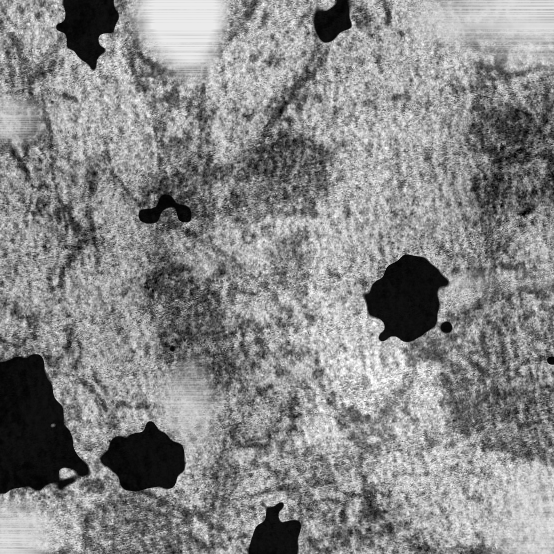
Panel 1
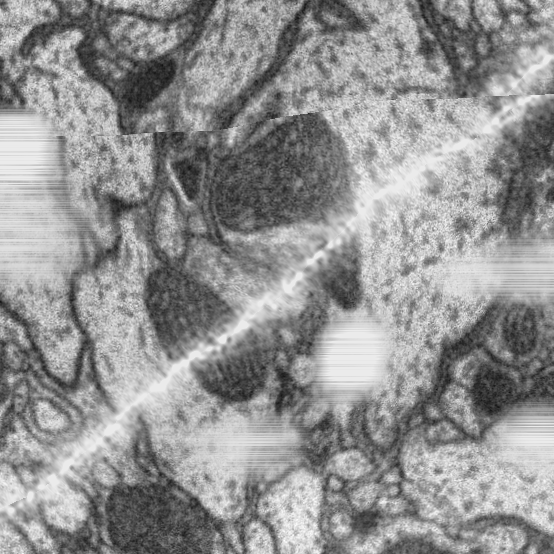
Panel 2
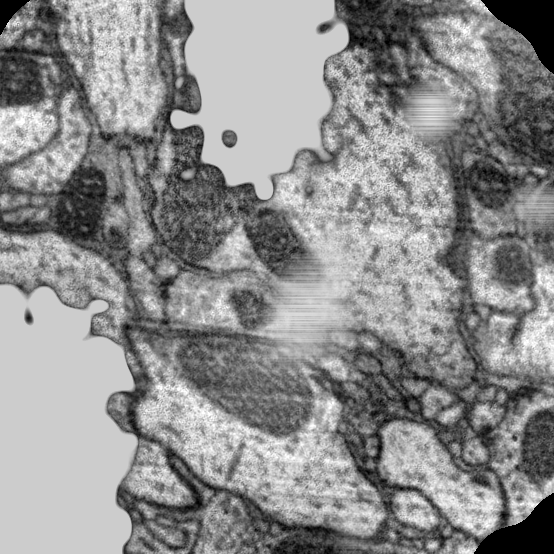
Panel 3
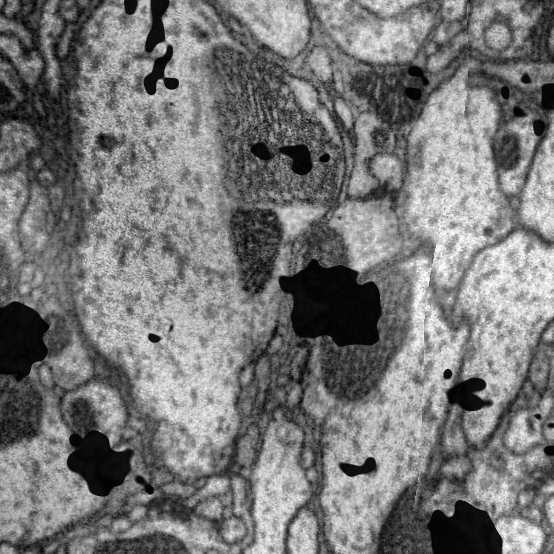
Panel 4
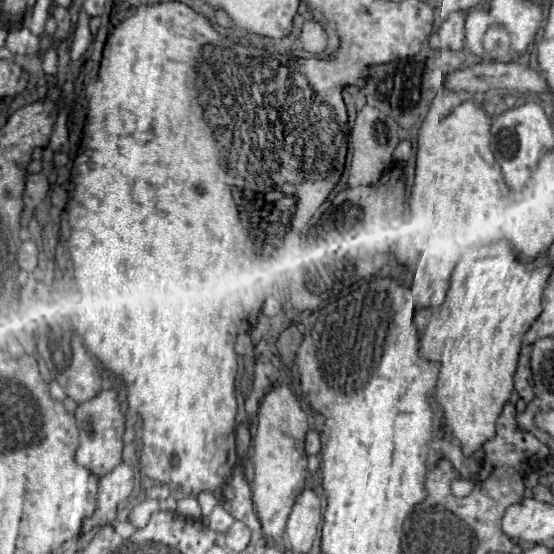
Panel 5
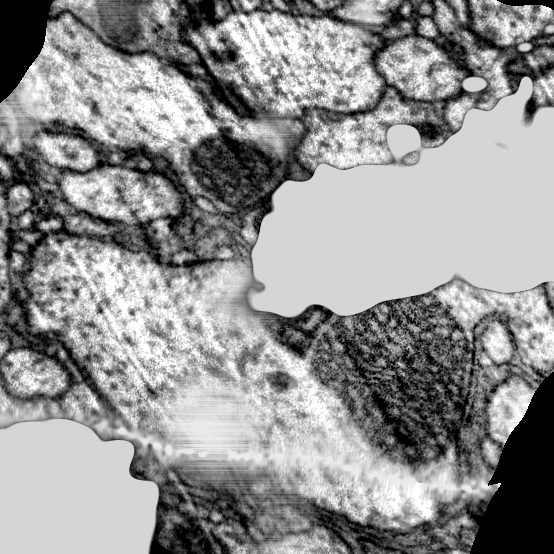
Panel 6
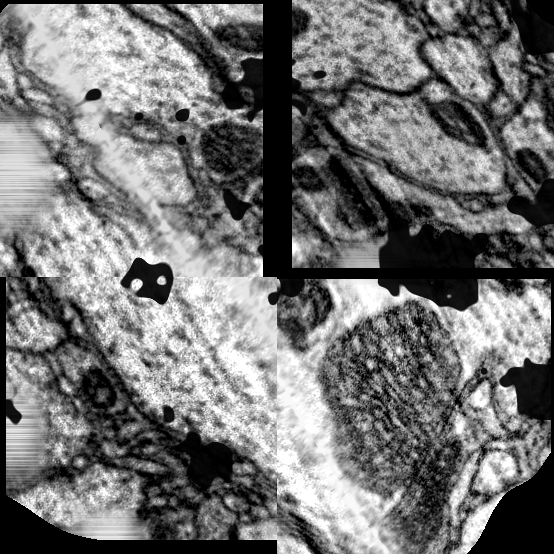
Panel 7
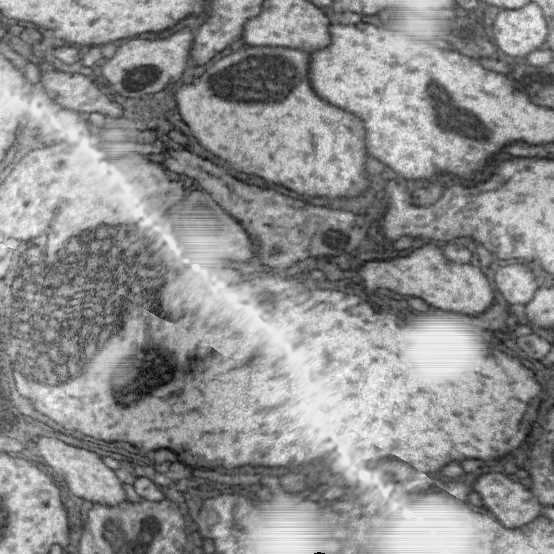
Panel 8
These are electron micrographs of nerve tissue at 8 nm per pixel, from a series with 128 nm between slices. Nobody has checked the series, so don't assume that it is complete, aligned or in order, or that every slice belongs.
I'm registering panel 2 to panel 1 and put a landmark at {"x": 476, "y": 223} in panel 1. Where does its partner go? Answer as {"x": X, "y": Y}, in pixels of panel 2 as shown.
{"x": 499, "y": 215}

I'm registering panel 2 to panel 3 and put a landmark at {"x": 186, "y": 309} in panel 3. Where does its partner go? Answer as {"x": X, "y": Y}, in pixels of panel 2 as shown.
{"x": 186, "y": 251}

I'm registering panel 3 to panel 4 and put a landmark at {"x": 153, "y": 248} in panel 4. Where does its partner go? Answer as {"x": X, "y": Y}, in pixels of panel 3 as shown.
{"x": 362, "y": 177}

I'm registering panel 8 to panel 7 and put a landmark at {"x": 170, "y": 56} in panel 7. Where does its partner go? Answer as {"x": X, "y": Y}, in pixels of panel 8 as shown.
{"x": 499, "y": 171}

